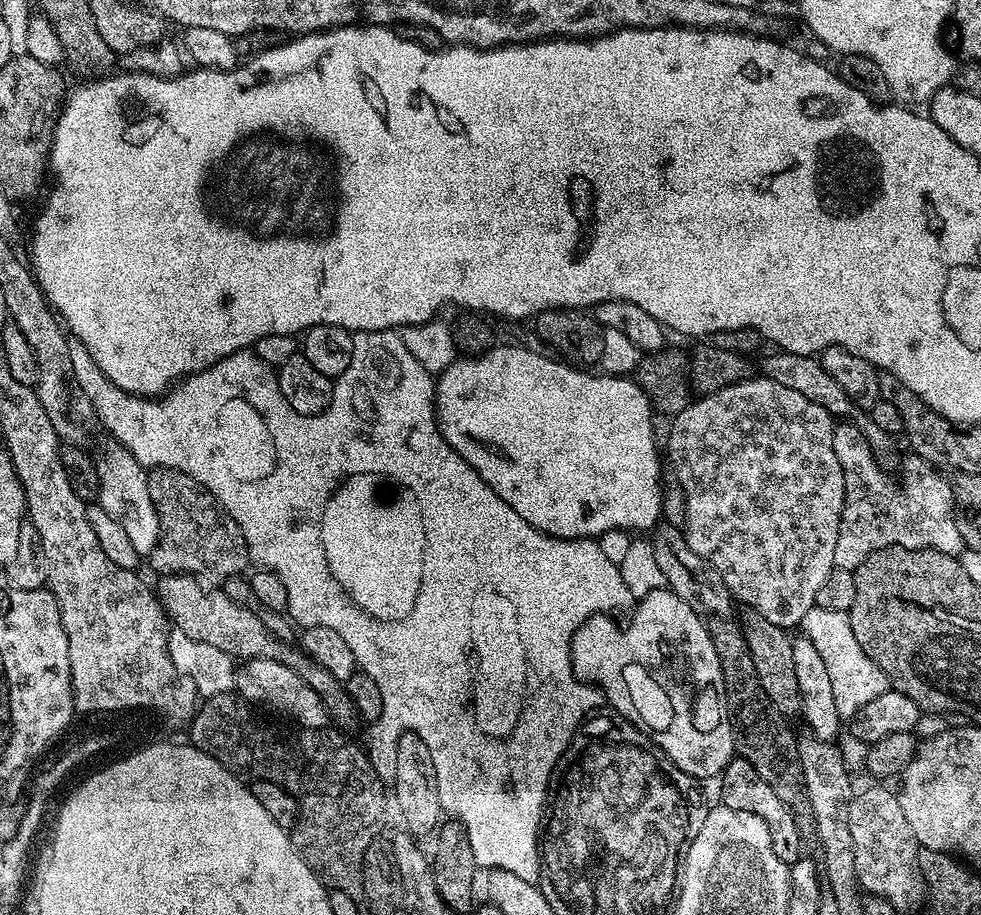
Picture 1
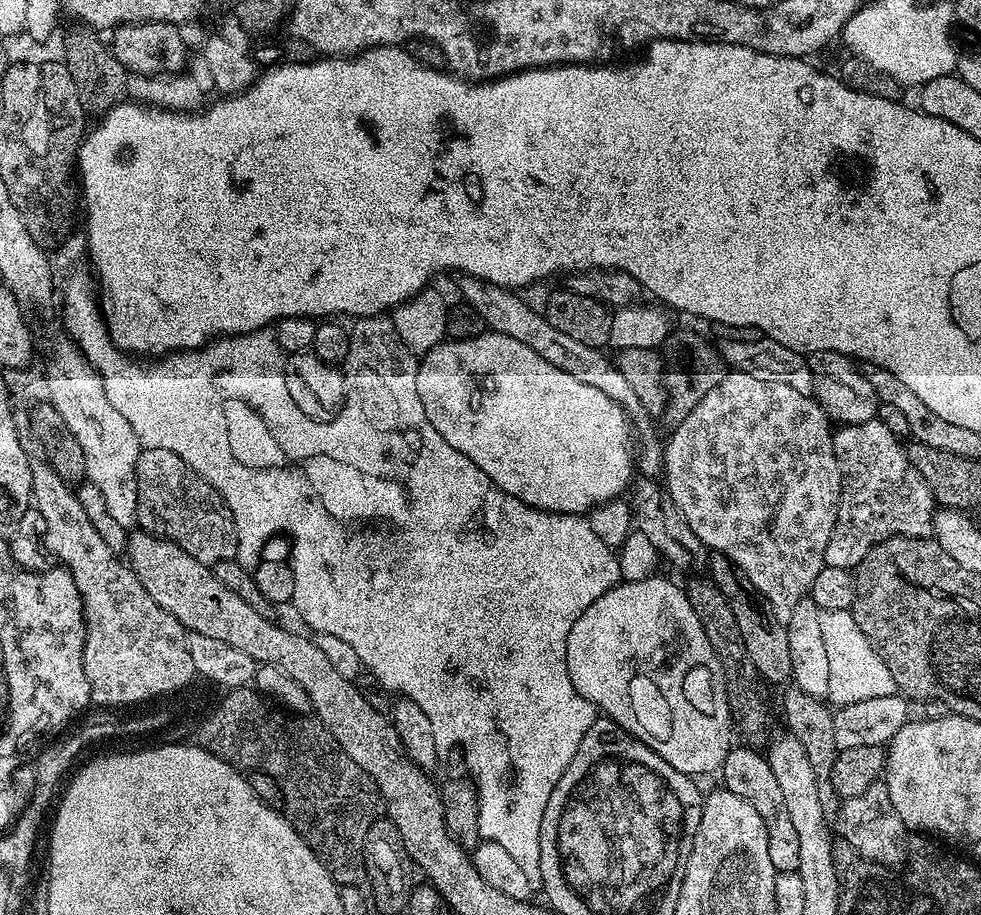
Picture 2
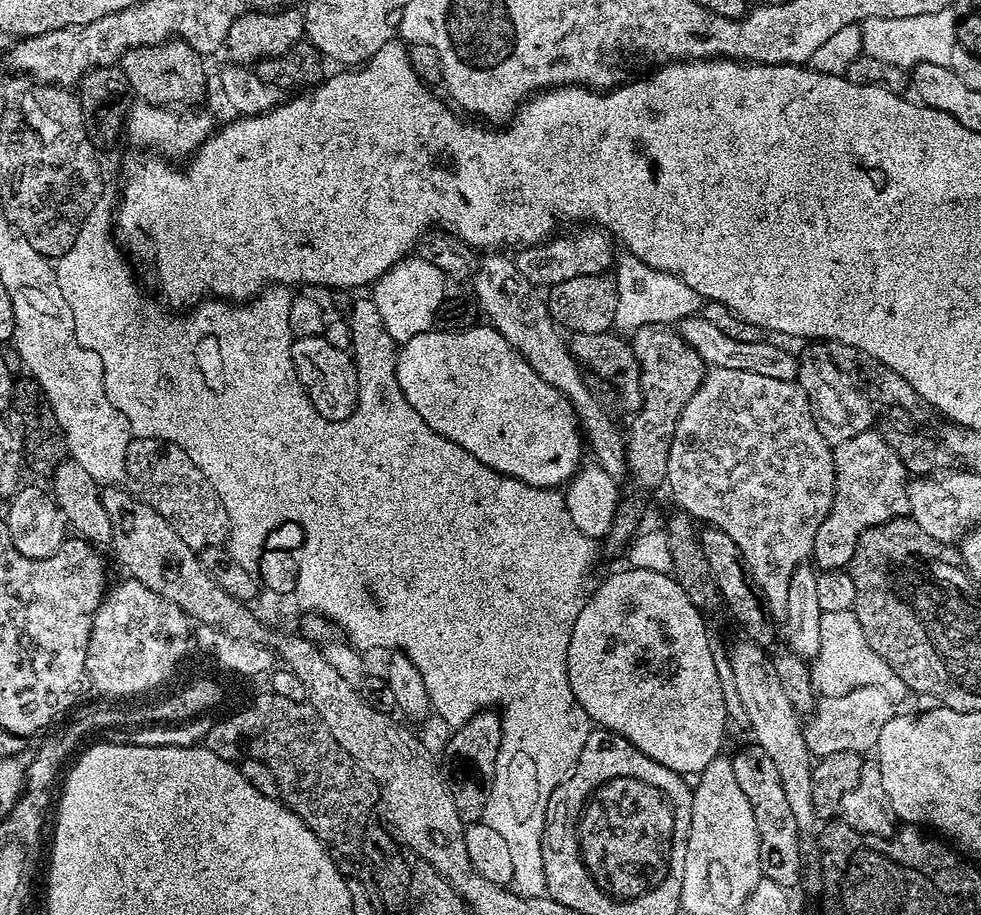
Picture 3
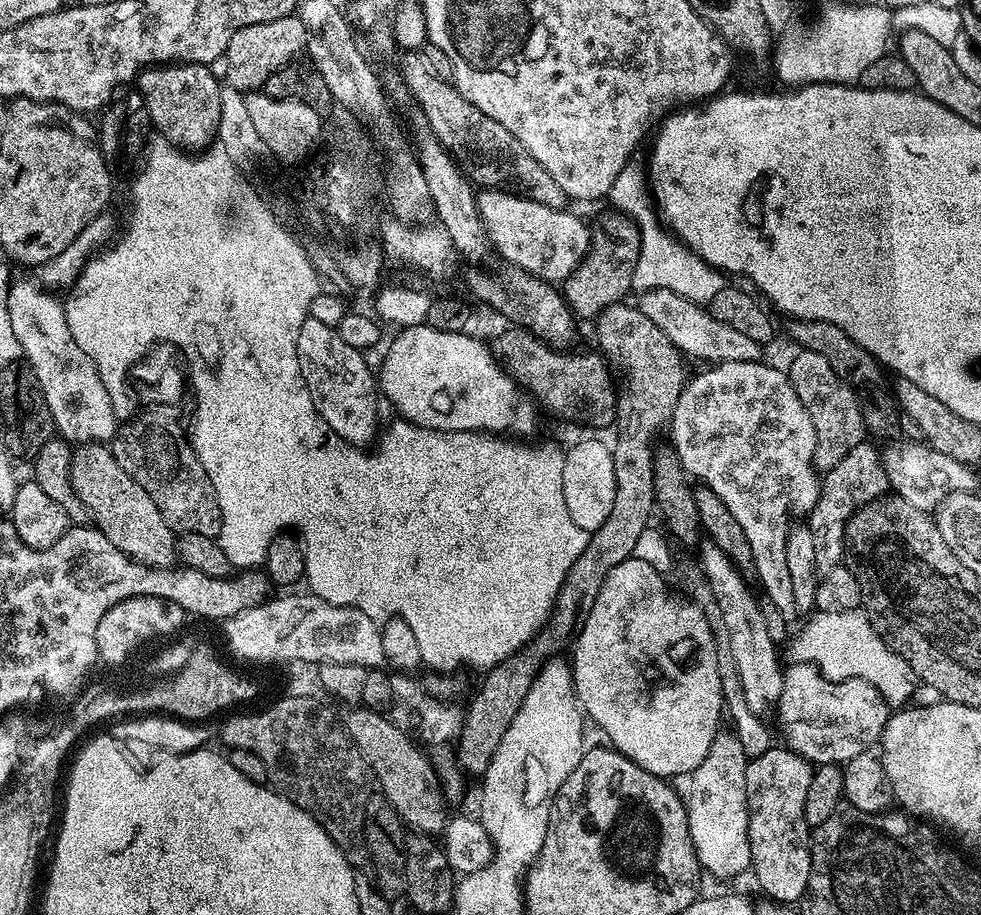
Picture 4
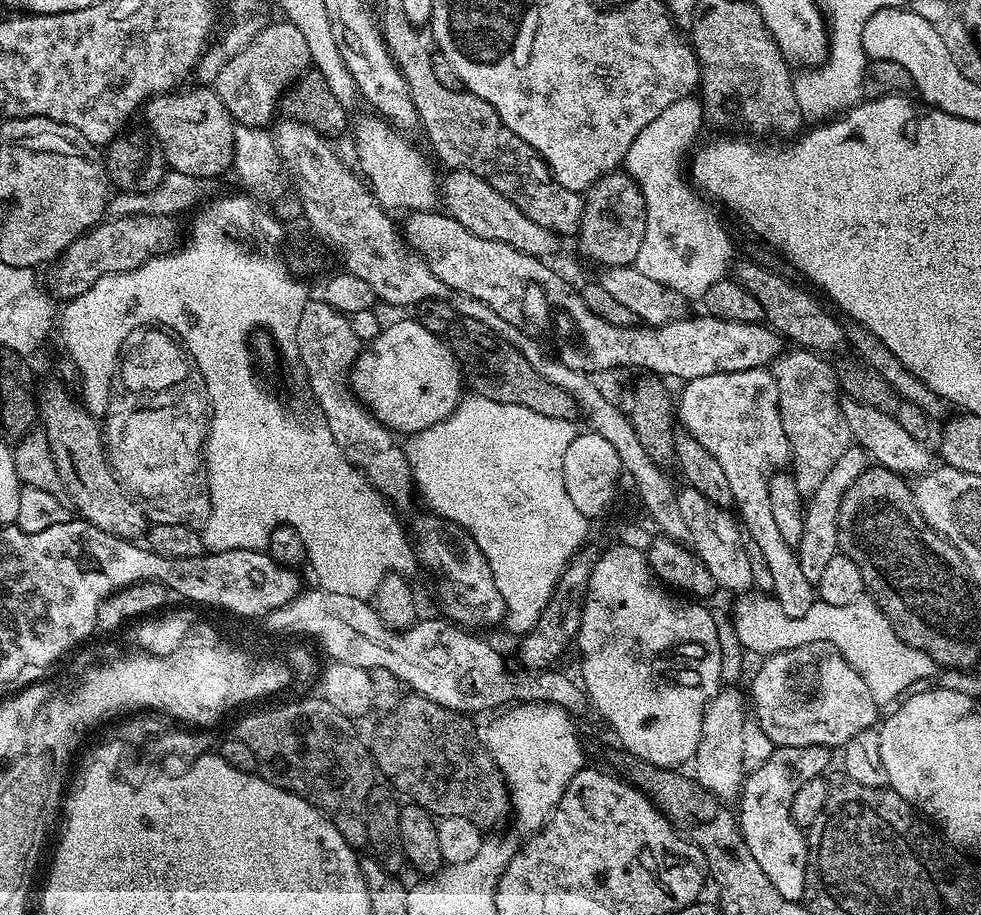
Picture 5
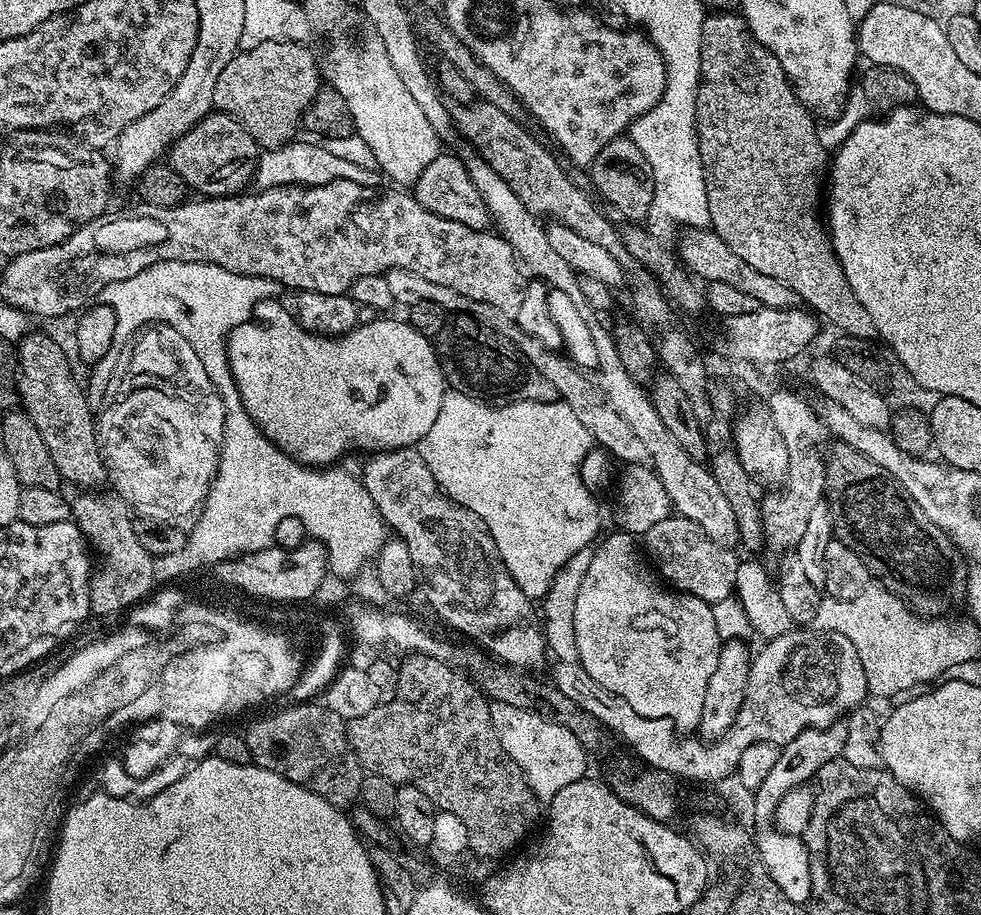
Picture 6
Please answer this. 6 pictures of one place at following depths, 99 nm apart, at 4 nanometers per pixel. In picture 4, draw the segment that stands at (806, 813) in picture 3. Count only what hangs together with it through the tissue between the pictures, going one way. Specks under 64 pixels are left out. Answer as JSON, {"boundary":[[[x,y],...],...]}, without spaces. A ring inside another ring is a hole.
{"boundary":[[[705,539],[699,545],[698,563],[706,576],[706,580],[714,590],[719,610],[730,632],[731,651],[734,653],[735,665],[741,679],[746,701],[754,714],[763,717],[767,708],[771,709],[777,702],[786,679],[785,669],[780,668],[780,660],[776,657],[778,645],[770,642],[770,633],[766,631],[766,620],[756,605],[757,597],[748,589],[744,581],[745,573],[737,568],[735,562],[728,557],[713,540]]]}

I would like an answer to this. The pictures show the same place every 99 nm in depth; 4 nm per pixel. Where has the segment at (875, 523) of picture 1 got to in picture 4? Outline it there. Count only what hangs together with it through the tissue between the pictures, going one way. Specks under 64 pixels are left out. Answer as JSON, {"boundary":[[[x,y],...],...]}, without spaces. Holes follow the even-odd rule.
{"boundary":[[[871,442],[854,446],[838,466],[823,473],[820,481],[818,502],[807,513],[806,523],[810,534],[814,534],[814,566],[817,573],[823,574],[826,570],[834,570],[834,566],[842,563],[846,556],[844,535],[848,520],[863,504],[869,504],[878,496],[889,491],[884,458],[881,449],[875,448]]]}

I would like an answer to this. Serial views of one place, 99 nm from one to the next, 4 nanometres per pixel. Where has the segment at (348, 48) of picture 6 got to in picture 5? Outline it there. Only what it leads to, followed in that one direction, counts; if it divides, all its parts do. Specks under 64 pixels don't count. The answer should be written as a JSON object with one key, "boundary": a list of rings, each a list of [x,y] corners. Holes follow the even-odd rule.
{"boundary":[[[371,114],[356,128],[356,152],[364,167],[366,183],[385,210],[408,208],[409,213],[431,212],[438,204],[438,176],[432,173],[424,156],[407,140],[401,129],[379,115]]]}

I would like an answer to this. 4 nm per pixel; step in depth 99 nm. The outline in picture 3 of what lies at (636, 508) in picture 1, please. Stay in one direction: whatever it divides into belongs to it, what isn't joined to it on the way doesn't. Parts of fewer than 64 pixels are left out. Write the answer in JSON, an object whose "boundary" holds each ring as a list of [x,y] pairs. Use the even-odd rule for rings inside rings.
{"boundary":[[[480,327],[461,332],[423,332],[403,344],[397,360],[397,378],[406,402],[422,414],[435,432],[450,438],[450,442],[462,446],[503,476],[513,476],[535,488],[559,489],[567,485],[581,467],[580,455],[586,452],[572,404],[535,373],[530,362],[498,329]]]}

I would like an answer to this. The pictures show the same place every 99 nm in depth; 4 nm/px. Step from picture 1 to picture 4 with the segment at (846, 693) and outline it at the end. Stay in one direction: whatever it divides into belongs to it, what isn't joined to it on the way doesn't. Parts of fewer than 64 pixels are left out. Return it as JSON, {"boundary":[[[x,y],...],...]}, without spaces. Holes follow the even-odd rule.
{"boundary":[[[863,611],[822,612],[807,617],[808,625],[790,640],[791,659],[816,665],[816,670],[828,680],[865,680],[882,694],[889,709],[907,705],[918,689],[914,670],[899,654],[886,646],[886,642],[874,630],[872,621]]]}

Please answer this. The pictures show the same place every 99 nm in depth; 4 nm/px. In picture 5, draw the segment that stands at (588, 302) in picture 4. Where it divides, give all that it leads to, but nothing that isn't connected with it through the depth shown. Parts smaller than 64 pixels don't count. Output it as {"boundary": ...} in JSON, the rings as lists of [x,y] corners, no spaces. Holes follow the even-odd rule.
{"boundary":[[[617,170],[607,172],[600,180],[595,180],[592,187],[584,196],[584,216],[580,219],[580,252],[588,260],[600,264],[604,268],[617,268],[618,266],[635,265],[638,250],[642,250],[642,242],[646,238],[646,206],[636,181],[628,175],[627,171]]]}

